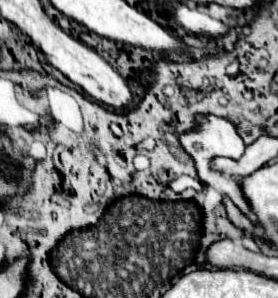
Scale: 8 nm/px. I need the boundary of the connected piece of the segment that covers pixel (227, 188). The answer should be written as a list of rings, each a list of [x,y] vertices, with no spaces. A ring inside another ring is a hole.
[[[195,114],[195,128],[179,134],[179,142],[181,142],[181,148],[193,158],[201,182],[205,182],[205,184],[213,186],[215,190],[219,190],[221,194],[229,196],[239,206],[239,210],[243,210],[243,214],[247,214],[255,222],[255,216],[249,212],[249,206],[243,198],[243,192],[239,190],[239,178],[237,176],[225,176],[225,174],[219,174],[219,172],[211,170],[211,158],[213,156],[239,158],[243,154],[245,144],[243,144],[243,138],[237,132],[237,126],[229,118],[223,118],[223,116],[217,116],[217,114]]]

